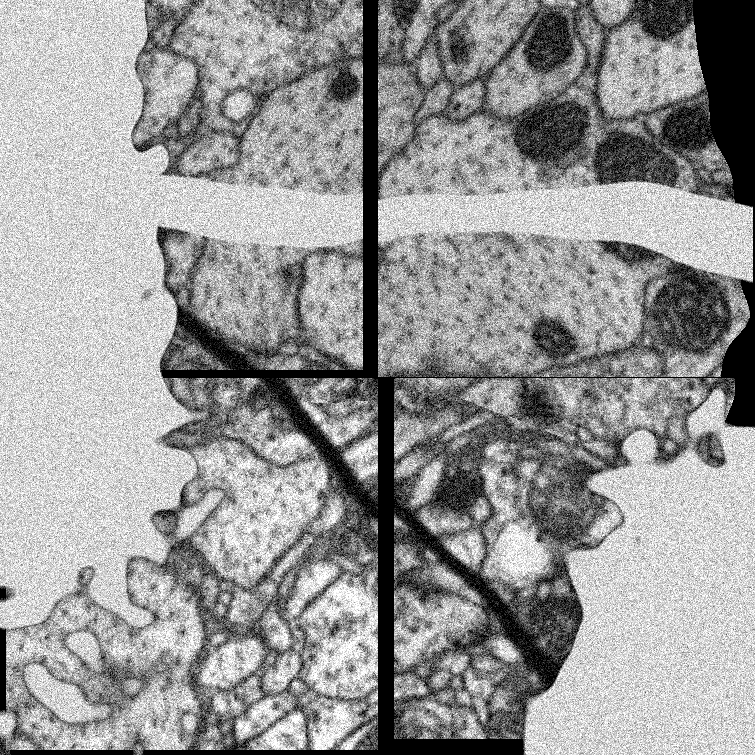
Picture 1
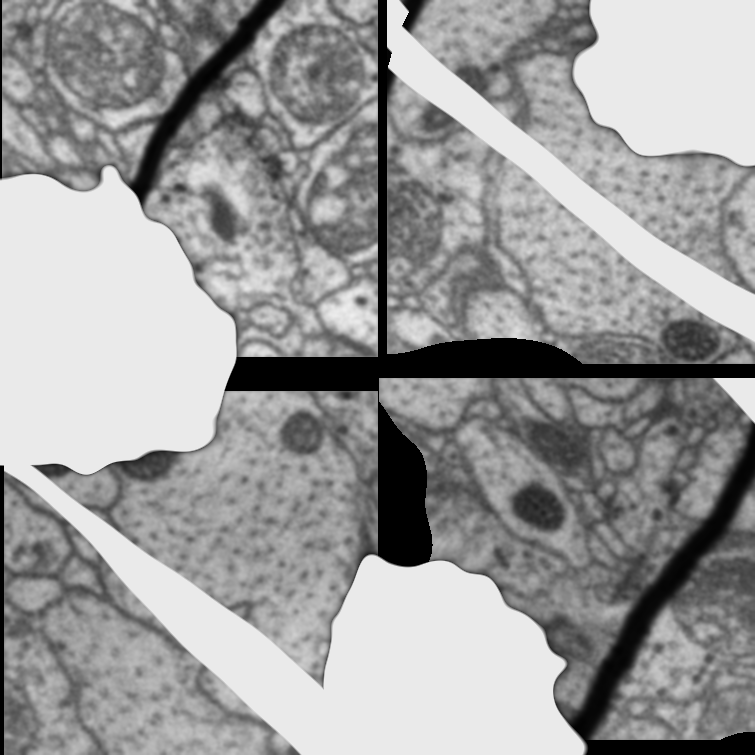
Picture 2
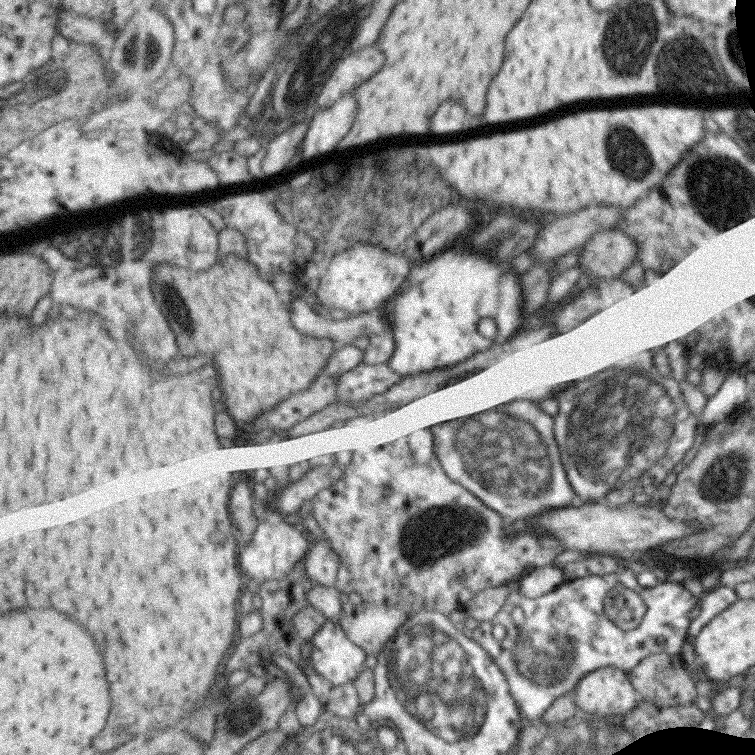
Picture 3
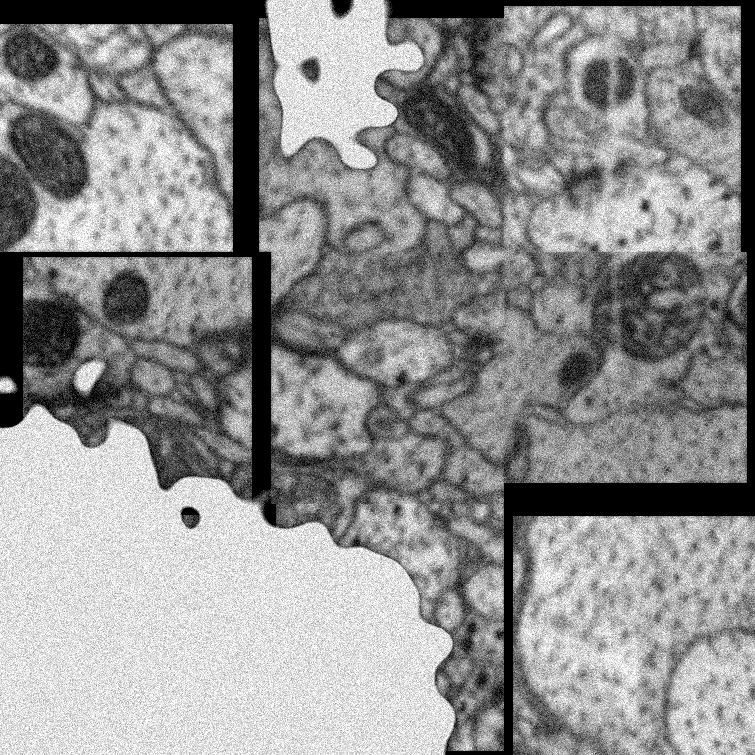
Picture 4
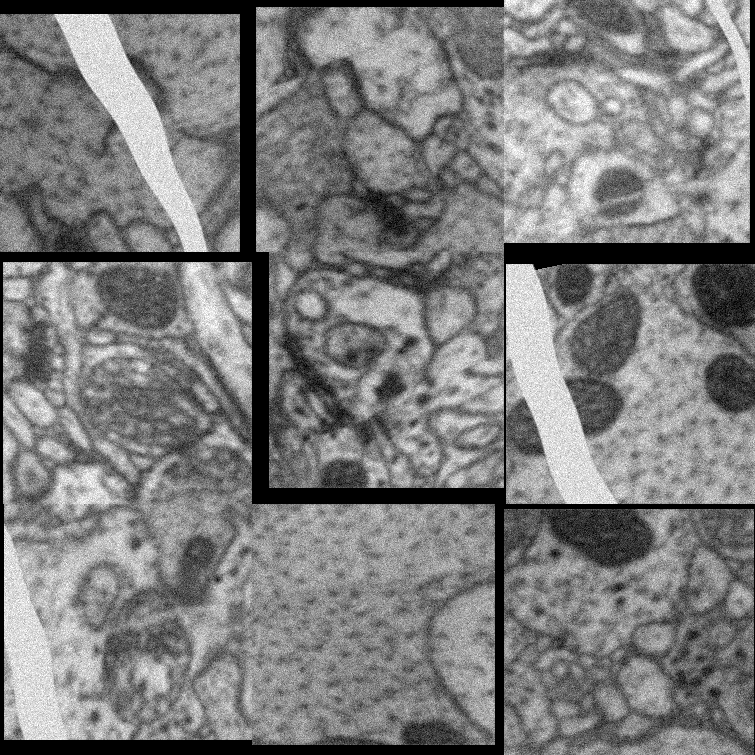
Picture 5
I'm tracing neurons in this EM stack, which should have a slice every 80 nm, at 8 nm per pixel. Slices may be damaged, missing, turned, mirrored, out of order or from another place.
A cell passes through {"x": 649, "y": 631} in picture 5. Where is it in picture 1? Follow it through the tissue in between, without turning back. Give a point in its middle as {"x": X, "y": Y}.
{"x": 287, "y": 669}

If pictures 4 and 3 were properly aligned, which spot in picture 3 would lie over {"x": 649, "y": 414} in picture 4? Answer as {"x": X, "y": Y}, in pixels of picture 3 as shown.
{"x": 95, "y": 323}

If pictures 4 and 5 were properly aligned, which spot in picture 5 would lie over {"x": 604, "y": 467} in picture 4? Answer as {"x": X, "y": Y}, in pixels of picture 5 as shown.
{"x": 293, "y": 573}

